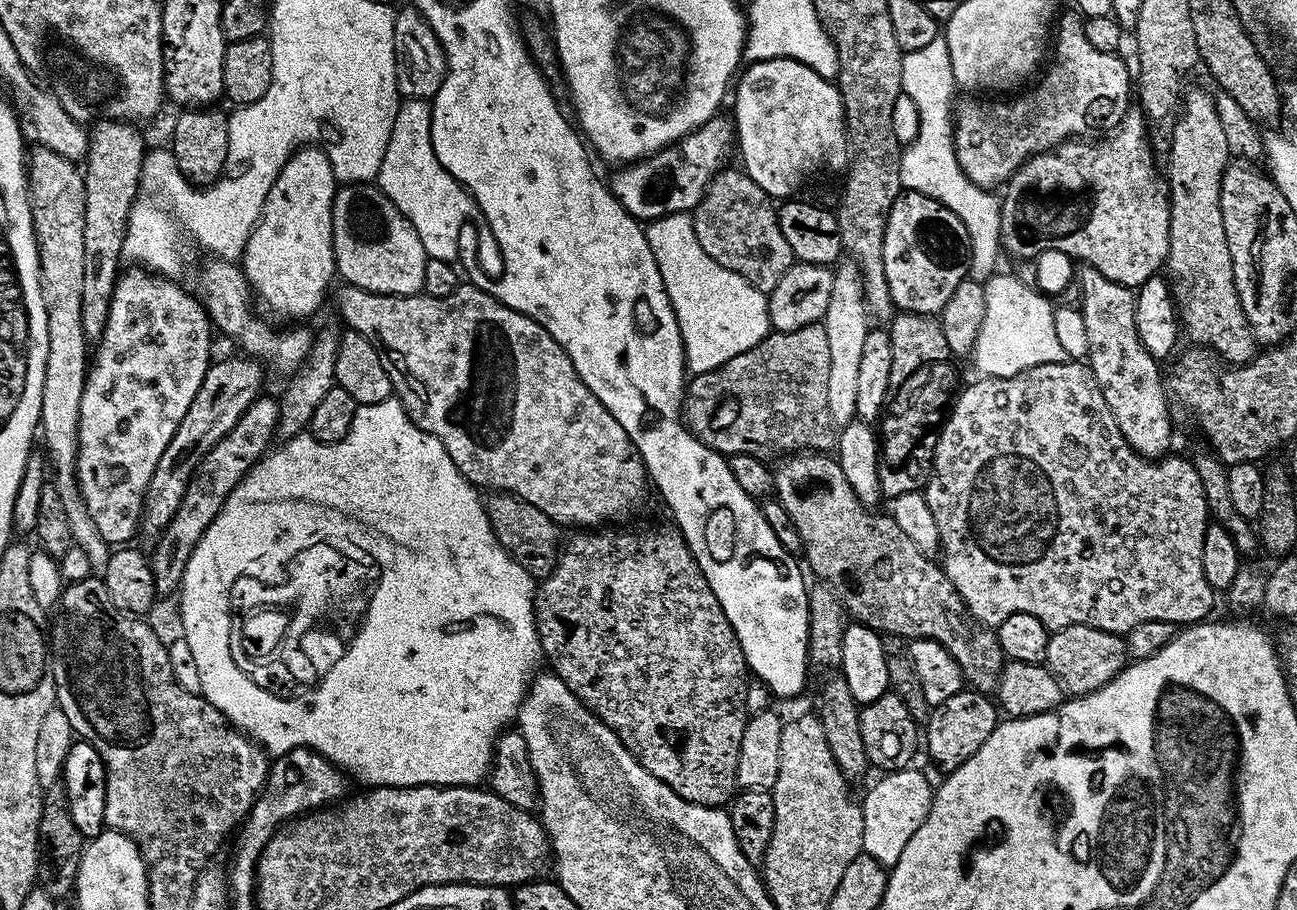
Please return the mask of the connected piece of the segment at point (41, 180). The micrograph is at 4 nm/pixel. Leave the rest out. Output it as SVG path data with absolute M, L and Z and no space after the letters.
M36 146L33 152L31 149L26 163L28 192L32 195L32 221L36 231L36 244L40 248L40 285L48 319L46 378L42 382L42 410L40 411L42 436L44 432L44 440L48 443L46 452L50 457L51 467L56 467L54 487L58 490L58 496L62 498L62 506L66 509L72 543L75 547L84 549L93 569L100 570L108 561L110 545L104 541L102 534L98 534L98 526L94 526L94 518L90 518L90 510L86 510L84 495L80 493L80 487L76 485L76 435L80 421L82 390L90 367L90 341L83 332L82 326L83 220L86 218L84 177L81 169L73 161L43 146Z

